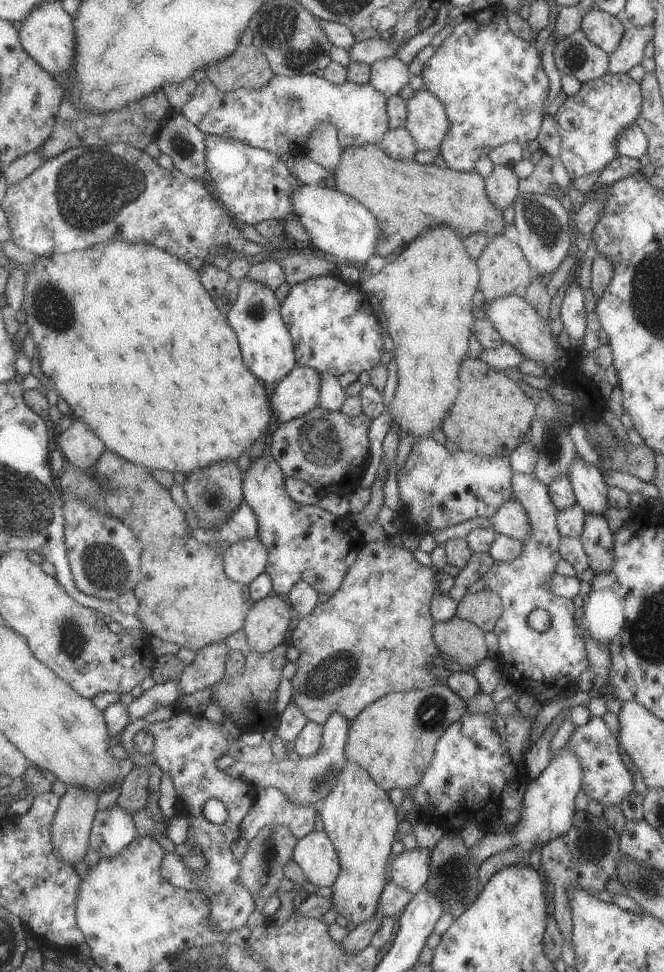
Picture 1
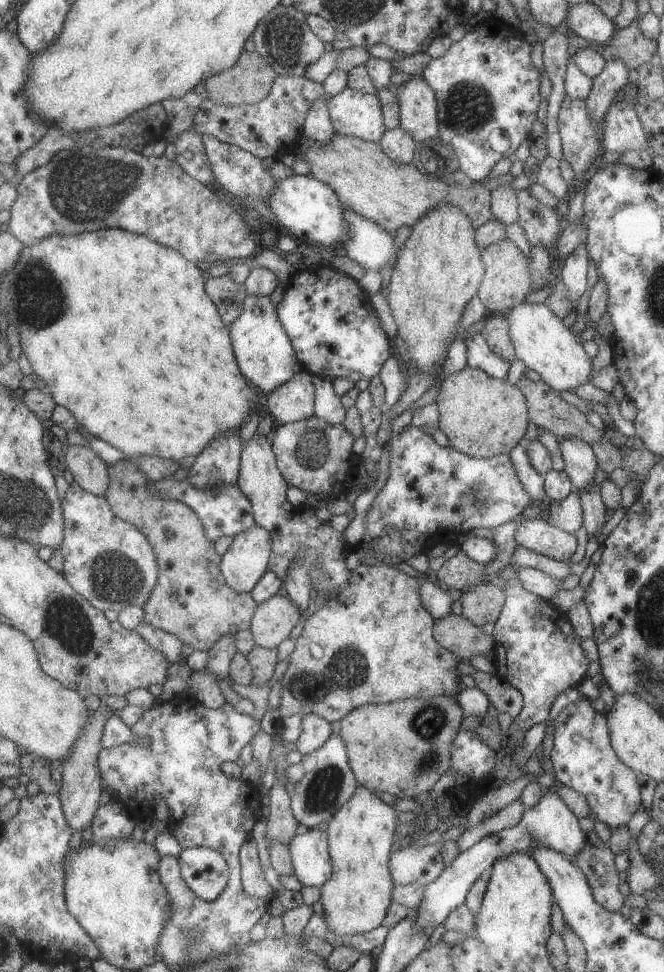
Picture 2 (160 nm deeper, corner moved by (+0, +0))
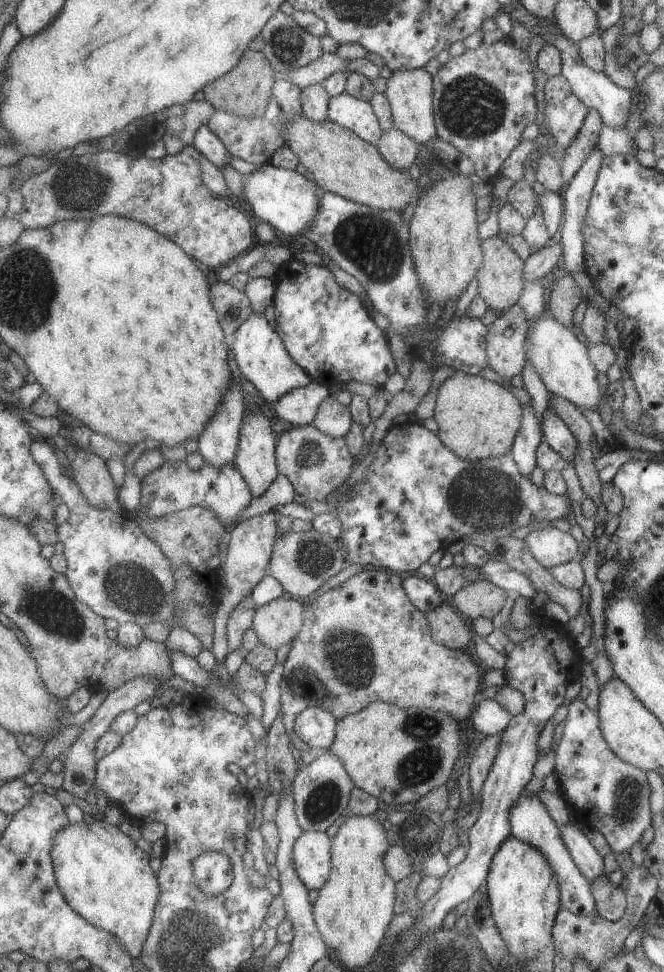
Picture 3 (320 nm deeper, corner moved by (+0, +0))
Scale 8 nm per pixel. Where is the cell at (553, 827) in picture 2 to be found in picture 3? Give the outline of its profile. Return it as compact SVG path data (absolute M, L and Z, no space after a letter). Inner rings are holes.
M569 823L558 829L575 866L590 885L595 879L605 875L603 857L599 856L597 850L589 843L580 827Z

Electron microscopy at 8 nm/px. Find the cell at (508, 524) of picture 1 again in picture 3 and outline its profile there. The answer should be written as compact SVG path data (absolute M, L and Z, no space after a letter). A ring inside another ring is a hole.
M551 525L531 530L523 542L527 545L533 558L546 569L577 560L579 557L575 537Z

